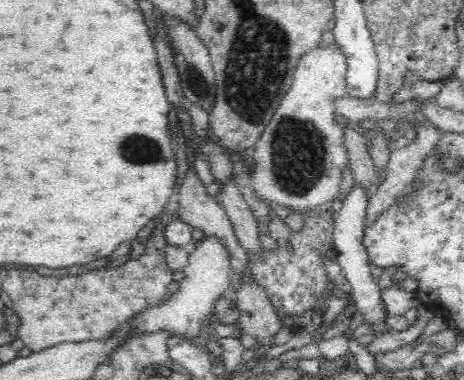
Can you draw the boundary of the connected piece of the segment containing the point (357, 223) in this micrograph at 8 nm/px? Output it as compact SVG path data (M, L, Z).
M354 182L352 192L342 202L340 211L334 218L333 245L336 252L335 258L339 262L346 279L351 284L350 294L353 296L355 308L362 313L364 323L373 326L375 333L383 333L388 330L388 327L384 326L388 314L382 302L382 283L372 277L369 254L362 242L365 230L365 216L369 211L367 208L369 200L366 197L366 192L366 188L362 188L357 182Z

